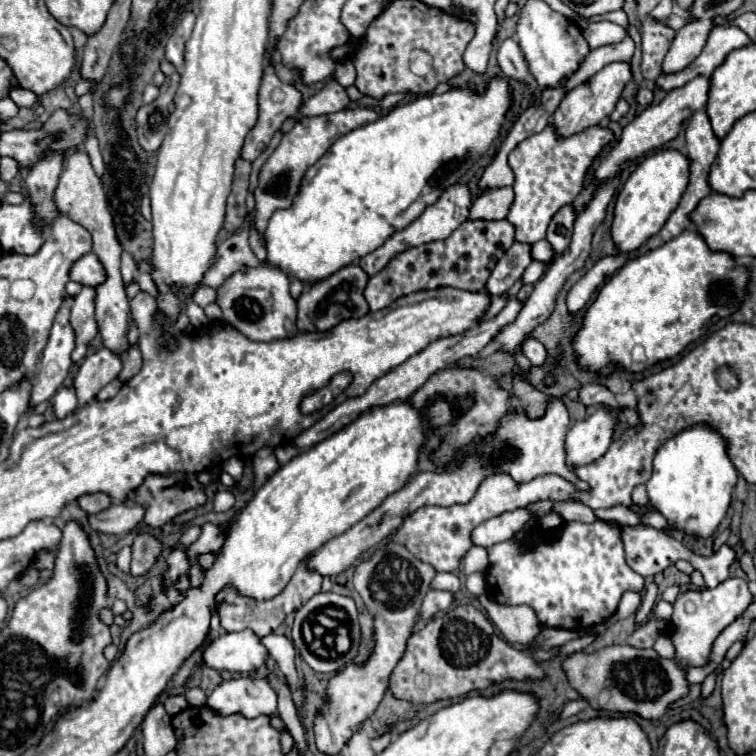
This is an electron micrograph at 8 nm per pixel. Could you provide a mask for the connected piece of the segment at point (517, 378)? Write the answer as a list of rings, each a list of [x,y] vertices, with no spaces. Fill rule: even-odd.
[[[514,373],[514,385],[512,391],[520,403],[520,409],[528,413],[528,417],[544,417],[544,405],[548,405],[548,397],[544,391],[532,387],[524,373]]]

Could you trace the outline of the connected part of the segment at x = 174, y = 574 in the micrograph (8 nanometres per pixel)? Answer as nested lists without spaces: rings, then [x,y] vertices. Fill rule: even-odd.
[[[176,549],[170,557],[168,557],[168,585],[172,585],[180,575],[188,575],[188,559],[186,559],[186,553]]]

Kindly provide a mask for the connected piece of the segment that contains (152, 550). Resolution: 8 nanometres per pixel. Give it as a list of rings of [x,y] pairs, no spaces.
[[[138,535],[132,545],[132,575],[144,575],[160,555],[160,541],[154,535]]]

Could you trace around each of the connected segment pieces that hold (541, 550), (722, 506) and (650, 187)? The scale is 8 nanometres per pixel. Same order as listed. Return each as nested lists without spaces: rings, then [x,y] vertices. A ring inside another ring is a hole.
[[[528,521],[512,541],[496,543],[488,549],[488,571],[486,571],[486,595],[500,605],[528,605],[536,611],[540,625],[584,631],[590,625],[602,623],[608,619],[622,597],[624,591],[642,591],[644,577],[634,573],[624,561],[624,543],[622,533],[616,525],[606,521],[578,523],[566,521],[560,527],[560,533],[554,537],[536,537],[534,521]]]
[[[692,425],[668,439],[654,457],[654,471],[646,483],[650,503],[670,523],[688,535],[712,537],[726,517],[738,471],[728,457],[728,441],[710,425]]]
[[[662,149],[644,157],[626,179],[622,191],[614,203],[614,221],[610,227],[612,241],[620,253],[632,253],[640,249],[652,235],[656,235],[664,221],[676,209],[684,189],[688,185],[688,159],[680,151]]]

